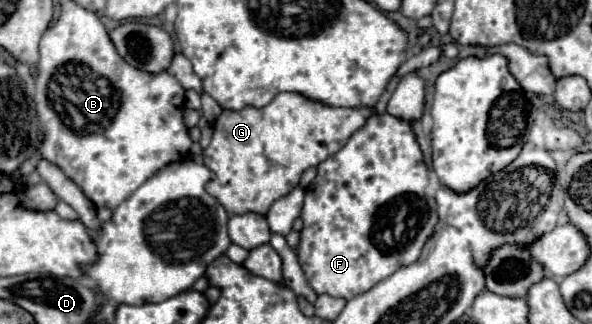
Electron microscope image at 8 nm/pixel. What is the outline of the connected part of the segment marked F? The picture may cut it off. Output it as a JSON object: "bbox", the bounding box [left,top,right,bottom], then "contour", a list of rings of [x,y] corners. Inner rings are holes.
{"bbox":[296,113,438,299],"contour":[[[390,113],[372,115],[334,157],[318,165],[316,181],[306,191],[300,211],[304,227],[296,255],[310,287],[318,295],[352,299],[390,277],[396,269],[414,263],[438,219],[436,201],[426,193],[426,187],[428,167],[410,123]]]}

